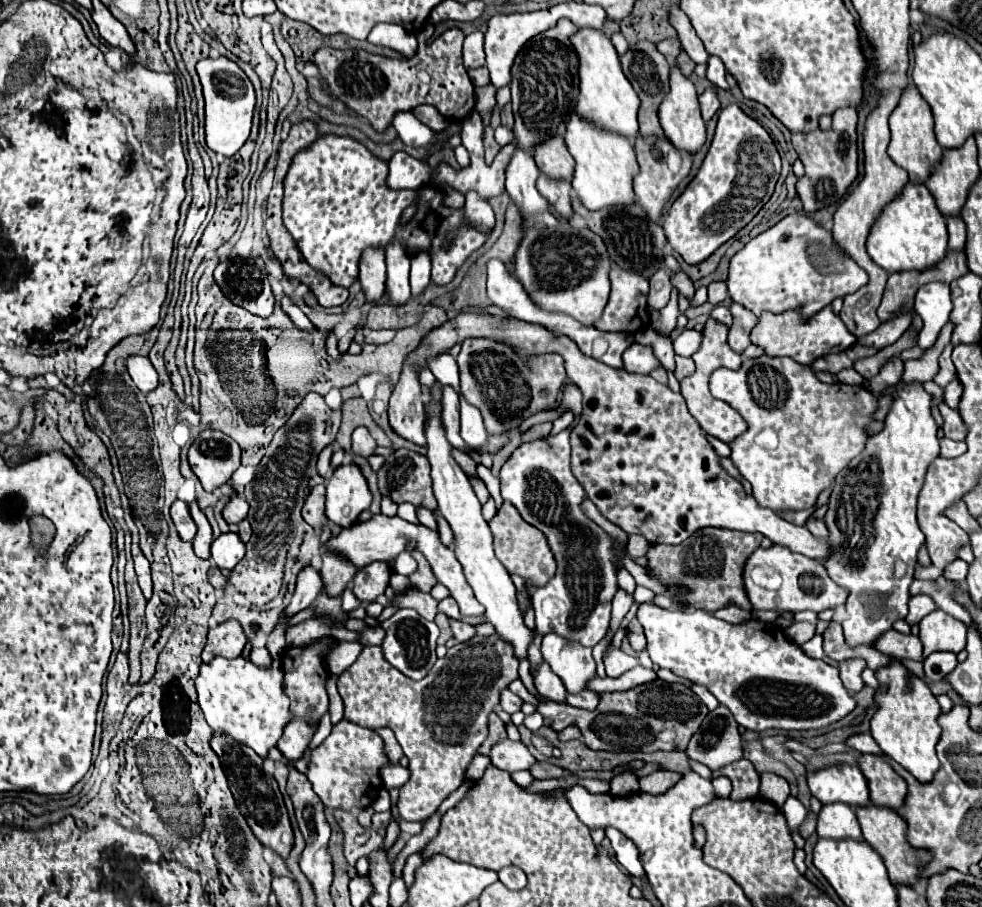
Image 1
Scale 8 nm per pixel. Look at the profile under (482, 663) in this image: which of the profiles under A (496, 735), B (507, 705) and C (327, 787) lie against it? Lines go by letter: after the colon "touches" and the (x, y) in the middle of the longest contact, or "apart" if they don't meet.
A: touches (487, 733)
B: touches (500, 693)
C: touches (359, 724)

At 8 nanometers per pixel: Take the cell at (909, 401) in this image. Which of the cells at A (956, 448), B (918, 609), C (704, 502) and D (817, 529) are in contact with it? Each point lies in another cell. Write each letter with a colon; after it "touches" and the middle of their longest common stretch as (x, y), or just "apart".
A: touches (940, 445)
B: touches (908, 607)
C: touches (830, 551)
D: touches (827, 528)

